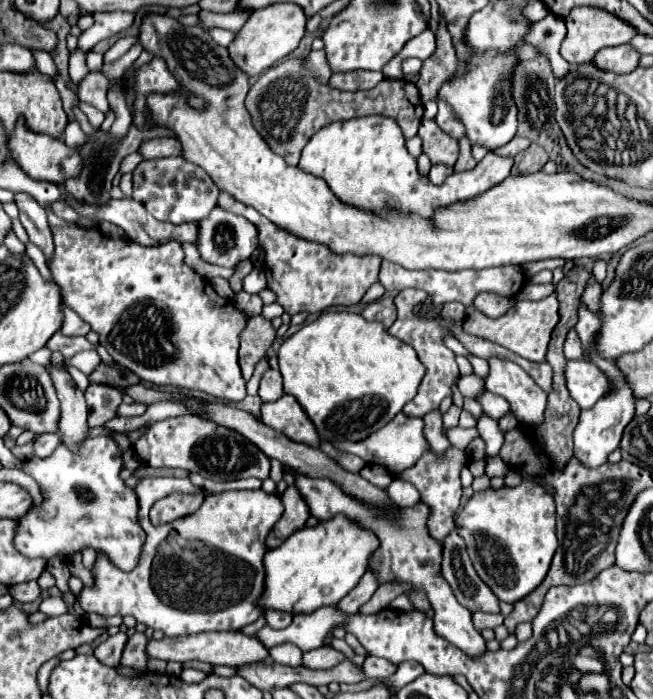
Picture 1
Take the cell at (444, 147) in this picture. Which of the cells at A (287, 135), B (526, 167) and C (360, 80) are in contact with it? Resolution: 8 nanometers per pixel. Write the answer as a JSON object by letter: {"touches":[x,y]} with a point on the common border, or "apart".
{"A":{"touches":[418,126]},"B":"apart","C":"apart"}

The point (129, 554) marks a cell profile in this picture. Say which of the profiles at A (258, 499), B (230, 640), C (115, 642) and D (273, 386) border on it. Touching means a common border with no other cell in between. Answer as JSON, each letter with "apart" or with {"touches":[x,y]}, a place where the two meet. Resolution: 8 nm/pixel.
{"A":{"touches":[143,543]},"B":"apart","C":"apart","D":"apart"}

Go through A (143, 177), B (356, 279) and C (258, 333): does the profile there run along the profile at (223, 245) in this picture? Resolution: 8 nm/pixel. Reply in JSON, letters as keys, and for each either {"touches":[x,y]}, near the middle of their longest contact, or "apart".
{"A":{"touches":[208,214]},"B":{"touches":[245,218]},"C":"apart"}

